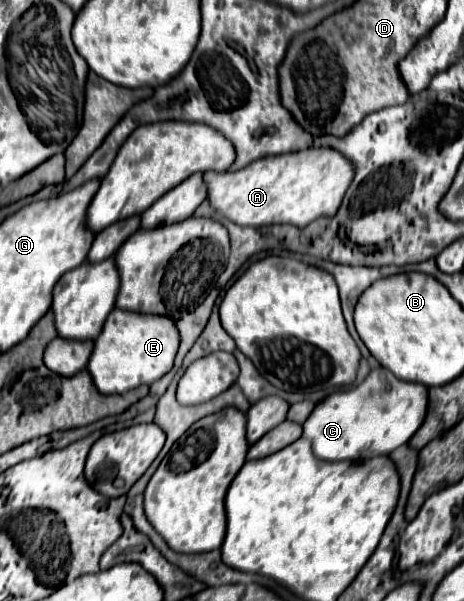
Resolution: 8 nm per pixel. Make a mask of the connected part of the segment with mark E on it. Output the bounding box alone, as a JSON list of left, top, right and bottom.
[88,307,178,395]

